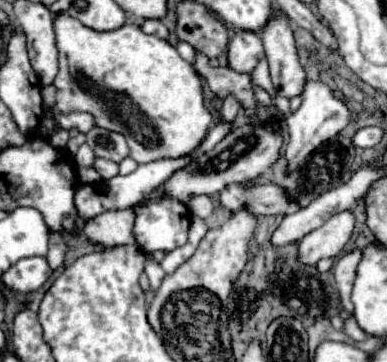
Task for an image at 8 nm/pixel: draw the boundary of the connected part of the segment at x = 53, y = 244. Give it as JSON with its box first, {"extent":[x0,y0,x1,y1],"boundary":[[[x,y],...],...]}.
{"extent":[46,231,68,269],"boundary":[[[60,231],[52,232],[50,235],[50,251],[46,255],[46,259],[48,259],[48,263],[50,263],[52,269],[58,269],[64,263],[66,251],[68,251],[68,245],[64,243],[62,233]]]}

